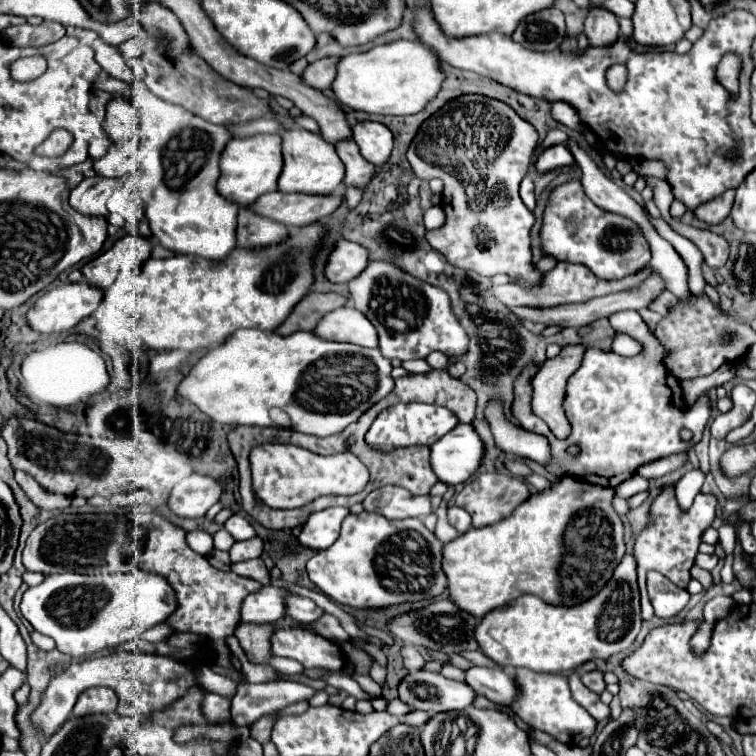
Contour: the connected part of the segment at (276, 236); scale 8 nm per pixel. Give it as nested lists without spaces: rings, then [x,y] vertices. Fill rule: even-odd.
[[[246,208],[238,212],[238,248],[266,248],[290,238],[290,230],[280,222],[262,218]]]

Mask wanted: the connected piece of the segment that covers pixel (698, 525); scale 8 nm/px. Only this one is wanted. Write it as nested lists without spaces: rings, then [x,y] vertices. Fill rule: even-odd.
[[[664,484],[660,488],[660,494],[650,504],[650,524],[642,528],[634,542],[634,558],[638,564],[638,586],[640,586],[640,602],[642,602],[642,618],[652,618],[652,604],[646,594],[646,572],[658,570],[666,578],[670,578],[680,588],[686,588],[690,580],[690,568],[694,566],[694,558],[698,554],[698,546],[702,544],[702,534],[706,528],[712,526],[716,520],[716,506],[718,498],[714,494],[700,492],[694,498],[694,504],[688,510],[682,510],[676,500],[676,484]]]

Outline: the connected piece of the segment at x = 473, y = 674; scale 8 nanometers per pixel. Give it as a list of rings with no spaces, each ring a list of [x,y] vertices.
[[[472,666],[466,670],[466,682],[482,696],[496,704],[512,706],[514,698],[518,698],[520,690],[516,686],[516,678],[500,668],[480,668]]]

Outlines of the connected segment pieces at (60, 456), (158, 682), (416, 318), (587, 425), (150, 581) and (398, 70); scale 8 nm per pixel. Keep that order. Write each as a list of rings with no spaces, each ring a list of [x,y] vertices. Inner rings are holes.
[[[10,418],[2,428],[2,438],[8,444],[8,458],[14,470],[30,474],[44,490],[64,496],[110,498],[112,494],[128,494],[138,488],[170,492],[176,482],[194,472],[190,462],[186,462],[178,452],[162,446],[162,442],[146,430],[136,430],[122,438],[90,438],[64,434],[34,420],[30,420],[30,426],[26,428],[20,418]]]
[[[116,652],[102,658],[90,658],[80,664],[72,664],[64,672],[56,674],[48,688],[42,692],[38,708],[30,714],[32,726],[38,726],[40,738],[50,738],[72,714],[76,698],[80,692],[92,686],[110,686],[116,690],[120,702],[130,702],[142,712],[160,710],[166,704],[174,702],[184,694],[184,690],[196,684],[196,678],[188,666],[174,660],[172,656],[158,656],[158,654],[144,654],[144,652]]]
[[[370,262],[358,278],[348,282],[348,290],[354,308],[376,328],[380,352],[386,358],[426,358],[432,350],[440,350],[446,356],[460,356],[466,352],[468,336],[452,314],[449,295],[441,288],[408,276],[392,262]]]
[[[626,310],[609,317],[611,326],[618,332],[632,336],[644,344],[644,352],[634,358],[624,358],[618,354],[608,354],[602,350],[588,348],[580,368],[568,378],[566,386],[566,414],[572,424],[572,434],[564,440],[558,440],[548,424],[532,414],[532,380],[539,367],[528,364],[516,380],[516,398],[514,398],[514,416],[520,420],[520,426],[528,432],[542,434],[550,440],[552,446],[552,464],[548,470],[556,476],[568,472],[590,484],[600,484],[606,488],[616,488],[628,480],[638,466],[670,456],[676,452],[690,450],[702,436],[704,424],[710,414],[710,402],[702,394],[692,408],[686,408],[682,402],[676,408],[676,392],[680,384],[676,376],[668,372],[664,359],[668,354],[661,343],[648,330],[638,312]],[[680,428],[692,430],[692,442],[682,442],[678,432]],[[570,446],[578,446],[578,454],[568,454]]]
[[[140,568],[128,574],[106,574],[106,576],[102,574],[88,576],[88,574],[74,574],[74,572],[50,574],[44,578],[42,584],[28,588],[20,602],[20,612],[34,626],[34,630],[54,638],[56,648],[68,656],[94,654],[98,650],[114,648],[122,642],[140,638],[142,632],[164,622],[174,610],[176,610],[176,596],[174,590],[168,586],[168,582],[158,574],[142,572]]]
[[[398,40],[362,54],[344,56],[336,66],[336,78],[330,88],[336,100],[346,108],[366,114],[406,116],[420,112],[438,94],[442,78],[438,58],[430,48],[416,42]]]

